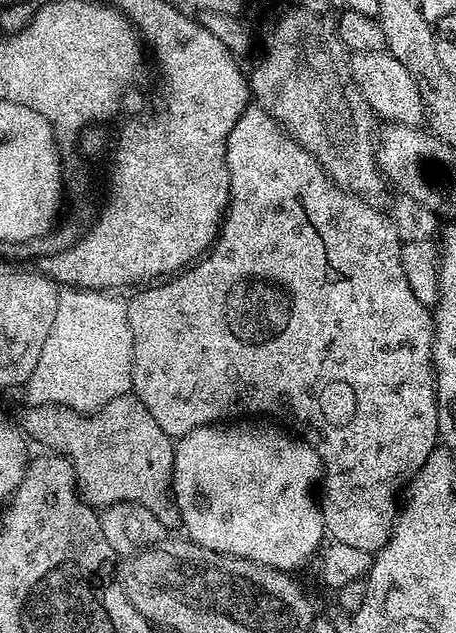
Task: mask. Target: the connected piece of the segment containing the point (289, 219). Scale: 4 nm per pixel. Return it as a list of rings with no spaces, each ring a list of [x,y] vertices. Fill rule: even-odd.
[[[250,106],[250,107],[248,107],[248,108],[246,108],[246,109],[245,109],[245,113],[244,113],[244,114],[243,114],[243,115],[241,115],[241,117],[240,117],[240,118],[239,118],[239,122],[235,122],[235,130],[231,130],[231,134],[230,134],[230,135],[229,135],[229,141],[228,141],[228,142],[227,142],[227,170],[228,170],[228,171],[229,171],[229,207],[228,207],[228,209],[227,209],[227,211],[226,211],[226,213],[225,213],[225,215],[224,215],[224,217],[223,217],[223,223],[222,223],[222,226],[221,226],[221,231],[220,231],[220,232],[218,232],[218,234],[217,234],[217,239],[216,239],[216,241],[215,241],[215,243],[214,243],[214,245],[213,245],[213,247],[212,247],[212,249],[211,249],[211,251],[210,251],[210,252],[209,252],[209,253],[208,253],[208,255],[206,255],[206,256],[205,256],[205,257],[204,257],[204,258],[201,258],[201,259],[198,259],[198,260],[197,260],[197,261],[196,261],[196,263],[194,263],[194,264],[193,264],[193,265],[192,265],[192,266],[189,266],[189,267],[186,267],[186,268],[185,268],[185,269],[184,269],[184,271],[182,271],[182,272],[181,272],[181,273],[180,273],[180,274],[177,274],[177,275],[174,275],[174,276],[173,276],[173,277],[172,277],[172,278],[169,278],[169,279],[166,279],[166,280],[165,280],[165,281],[164,281],[164,282],[157,282],[157,283],[154,283],[154,284],[153,284],[153,285],[152,285],[152,286],[145,286],[145,287],[142,287],[142,288],[141,288],[141,289],[140,289],[140,291],[138,291],[138,292],[141,292],[141,291],[142,291],[142,292],[141,292],[141,293],[139,293],[139,294],[138,294],[138,296],[137,296],[137,297],[135,297],[135,298],[134,298],[134,300],[133,300],[133,301],[131,301],[131,302],[130,302],[130,301],[128,301],[128,304],[127,304],[127,318],[128,318],[128,319],[129,319],[129,329],[130,329],[130,330],[131,330],[131,338],[132,338],[132,339],[133,339],[133,353],[132,353],[132,354],[131,354],[131,382],[132,382],[132,383],[133,383],[133,386],[132,386],[132,389],[131,389],[131,392],[132,392],[132,395],[134,395],[134,396],[136,396],[136,398],[137,398],[137,399],[138,399],[138,400],[139,400],[139,402],[143,402],[143,405],[144,405],[144,406],[147,406],[147,409],[148,409],[148,413],[150,413],[150,414],[151,414],[151,415],[152,415],[152,417],[154,417],[154,418],[155,418],[155,421],[156,421],[156,422],[159,422],[159,427],[160,427],[160,429],[162,429],[162,430],[164,430],[164,431],[165,431],[165,432],[166,432],[166,434],[167,434],[167,435],[168,435],[168,436],[169,436],[169,437],[172,437],[172,438],[180,438],[180,437],[183,437],[183,436],[186,436],[186,434],[187,434],[187,433],[189,433],[189,432],[190,432],[190,431],[191,431],[191,430],[195,430],[195,429],[196,429],[196,428],[204,428],[204,427],[206,427],[206,426],[213,426],[213,425],[216,425],[216,424],[217,424],[217,423],[218,423],[218,422],[225,422],[225,421],[228,421],[228,420],[229,420],[229,419],[230,419],[230,418],[241,418],[241,417],[244,417],[244,416],[241,416],[241,415],[243,415],[243,414],[244,414],[244,412],[245,412],[245,411],[249,411],[249,412],[266,412],[266,414],[267,414],[267,415],[269,415],[269,416],[266,416],[266,417],[269,417],[269,418],[277,418],[277,417],[273,417],[273,416],[282,416],[282,418],[283,418],[283,419],[285,419],[285,420],[286,420],[286,422],[285,422],[285,421],[284,421],[284,423],[285,423],[285,424],[286,424],[286,425],[289,425],[289,424],[293,424],[293,428],[294,428],[294,429],[293,429],[293,428],[292,428],[292,431],[293,431],[293,432],[294,432],[294,433],[296,433],[296,435],[297,435],[297,436],[298,436],[298,437],[300,437],[300,439],[302,439],[302,440],[304,440],[304,441],[305,441],[305,443],[307,443],[307,444],[310,444],[310,446],[311,446],[311,447],[312,447],[312,448],[313,448],[313,449],[314,449],[314,450],[316,450],[316,452],[317,452],[317,453],[318,453],[318,454],[319,454],[319,458],[320,458],[320,459],[321,459],[321,466],[322,466],[322,469],[323,469],[323,489],[324,489],[324,488],[325,488],[325,497],[323,497],[323,498],[322,498],[322,497],[320,497],[320,500],[319,500],[319,511],[320,511],[320,513],[321,513],[321,522],[322,522],[322,524],[324,524],[324,526],[325,526],[325,531],[326,531],[326,533],[327,533],[327,536],[328,536],[328,539],[329,539],[329,540],[330,540],[330,541],[333,541],[333,542],[336,542],[336,543],[338,543],[338,544],[342,544],[342,545],[343,545],[343,546],[355,546],[355,550],[363,550],[363,551],[364,551],[364,552],[368,552],[368,553],[370,553],[370,554],[376,554],[376,553],[378,553],[378,552],[380,552],[380,550],[381,550],[381,548],[382,548],[382,547],[383,547],[383,545],[385,545],[385,543],[387,543],[387,542],[388,542],[388,540],[390,540],[390,539],[391,539],[391,538],[392,538],[392,536],[393,536],[393,521],[394,521],[394,520],[396,520],[396,519],[397,519],[397,513],[398,513],[398,511],[399,511],[399,500],[398,500],[398,504],[397,504],[397,495],[399,495],[399,494],[400,494],[400,492],[401,492],[401,491],[402,491],[402,492],[401,492],[401,495],[402,495],[402,493],[404,493],[404,492],[405,492],[405,491],[406,491],[406,488],[407,488],[407,486],[409,486],[409,485],[412,485],[412,482],[413,482],[413,477],[414,477],[414,476],[416,476],[416,475],[417,475],[417,473],[418,473],[418,472],[420,472],[420,471],[421,471],[421,467],[422,467],[422,466],[424,466],[424,465],[425,465],[425,463],[426,463],[426,462],[427,462],[427,458],[428,458],[428,457],[429,457],[429,455],[431,455],[431,454],[432,454],[432,452],[433,452],[433,449],[434,449],[434,448],[436,448],[436,447],[438,447],[438,444],[439,444],[439,437],[438,437],[438,434],[437,434],[437,381],[436,381],[436,379],[435,379],[435,373],[434,373],[434,370],[433,370],[433,318],[432,318],[432,315],[431,315],[431,312],[430,312],[430,309],[427,309],[427,308],[425,308],[425,307],[424,307],[424,306],[423,306],[423,302],[419,302],[419,298],[415,298],[415,294],[411,294],[411,286],[407,286],[407,277],[405,277],[405,276],[404,276],[404,274],[403,274],[403,266],[402,266],[402,265],[401,265],[401,245],[402,245],[402,243],[403,243],[403,241],[401,241],[401,240],[400,240],[400,238],[398,238],[398,236],[397,236],[397,231],[396,231],[396,230],[395,230],[395,229],[393,229],[393,221],[392,221],[392,219],[390,219],[390,217],[389,217],[389,216],[388,216],[388,215],[386,215],[386,213],[385,213],[385,216],[384,216],[384,214],[383,214],[383,213],[381,213],[381,212],[380,212],[380,210],[379,210],[379,209],[377,209],[377,208],[372,208],[372,206],[371,206],[371,205],[369,205],[369,204],[372,204],[372,203],[370,203],[370,201],[369,201],[369,200],[368,200],[368,199],[365,199],[365,198],[362,198],[362,197],[359,197],[359,196],[355,196],[355,195],[353,195],[353,193],[351,193],[351,192],[347,192],[347,191],[345,191],[345,189],[343,189],[343,188],[340,188],[340,187],[339,187],[339,186],[338,186],[338,185],[337,185],[337,184],[336,184],[336,183],[335,183],[335,180],[334,180],[334,177],[333,177],[333,176],[332,176],[332,175],[330,175],[330,173],[329,173],[329,176],[328,176],[328,174],[327,174],[327,173],[325,173],[325,172],[328,172],[328,171],[326,171],[326,169],[325,169],[325,168],[324,168],[324,167],[323,167],[323,166],[322,166],[322,165],[321,165],[321,164],[320,164],[320,163],[319,163],[319,162],[318,162],[318,160],[317,160],[317,159],[315,159],[315,157],[313,157],[313,156],[312,156],[312,154],[310,154],[310,152],[308,152],[308,151],[307,151],[307,150],[306,150],[306,149],[305,149],[305,148],[304,148],[304,147],[303,147],[303,146],[299,146],[299,145],[298,145],[298,144],[297,144],[297,141],[296,141],[296,140],[294,140],[294,139],[293,139],[293,137],[292,137],[292,136],[290,136],[290,135],[289,135],[289,133],[288,133],[288,132],[286,132],[286,131],[285,131],[285,129],[284,129],[284,128],[282,128],[282,127],[281,127],[281,125],[280,125],[280,124],[278,124],[278,122],[277,122],[277,119],[275,119],[275,118],[274,118],[274,117],[273,117],[273,116],[270,116],[270,115],[269,115],[269,113],[268,113],[268,112],[266,112],[266,111],[265,111],[265,109],[264,109],[264,108],[262,108],[262,107],[260,107],[260,106]]]

